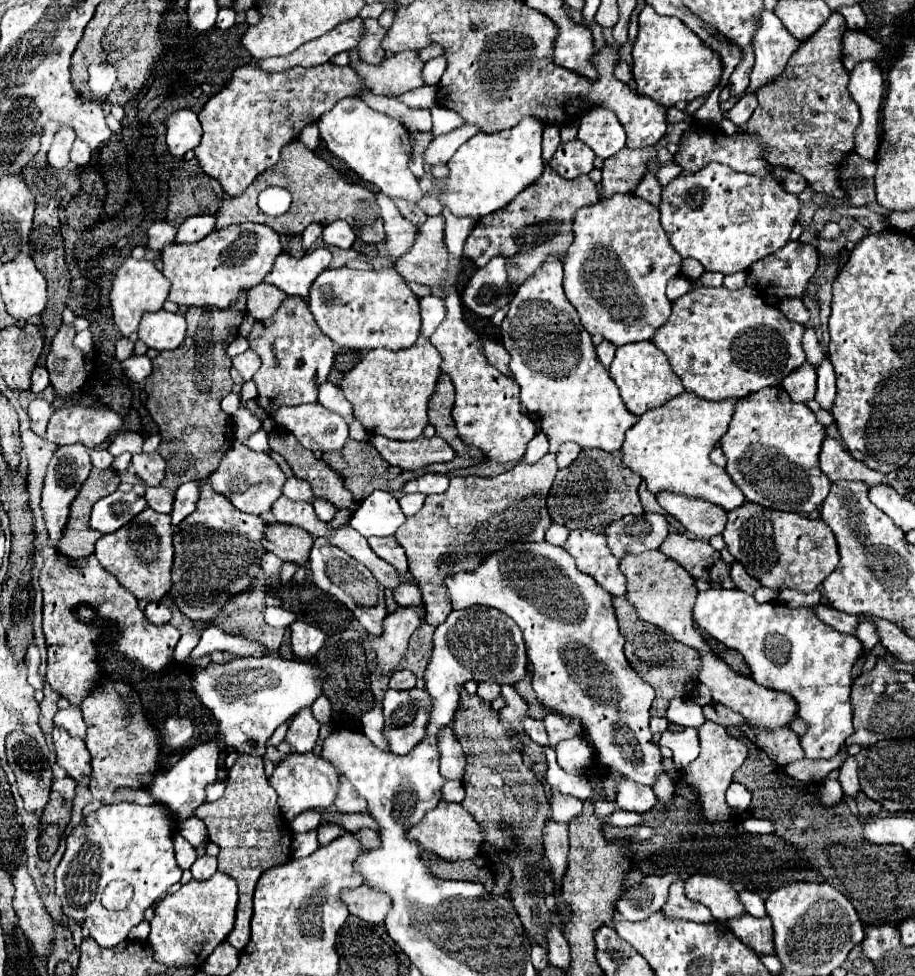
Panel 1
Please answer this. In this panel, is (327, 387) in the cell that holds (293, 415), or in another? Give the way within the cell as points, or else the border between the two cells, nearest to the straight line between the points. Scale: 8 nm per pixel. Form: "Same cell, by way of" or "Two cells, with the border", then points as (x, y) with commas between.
Two cells, with the border (317, 401), (320, 404), (322, 404), (322, 406), (325, 406), (328, 410), (334, 411), (336, 414), (341, 414), (346, 419), (346, 422), (349, 425)

